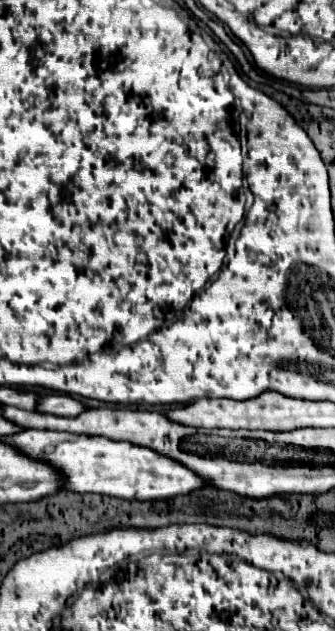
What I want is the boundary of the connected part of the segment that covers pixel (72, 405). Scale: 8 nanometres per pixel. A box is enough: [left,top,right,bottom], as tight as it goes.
[37,394,87,416]

